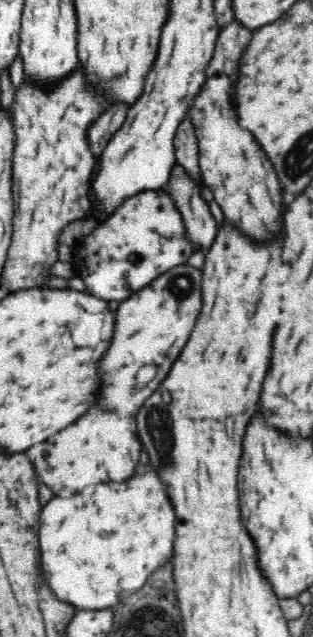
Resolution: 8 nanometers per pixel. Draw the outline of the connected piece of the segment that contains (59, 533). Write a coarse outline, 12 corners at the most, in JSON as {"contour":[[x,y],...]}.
{"contour":[[155,470],[51,498],[40,566],[61,602],[115,607],[174,556]]}

